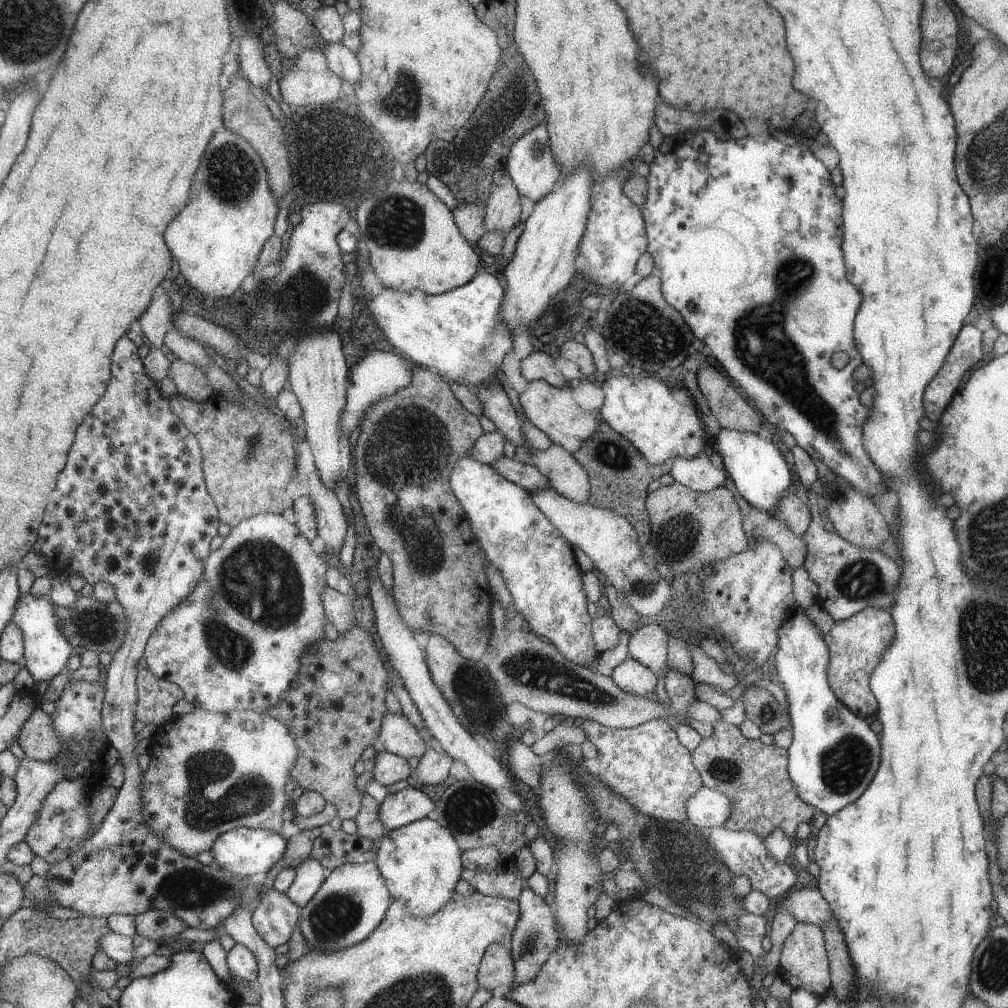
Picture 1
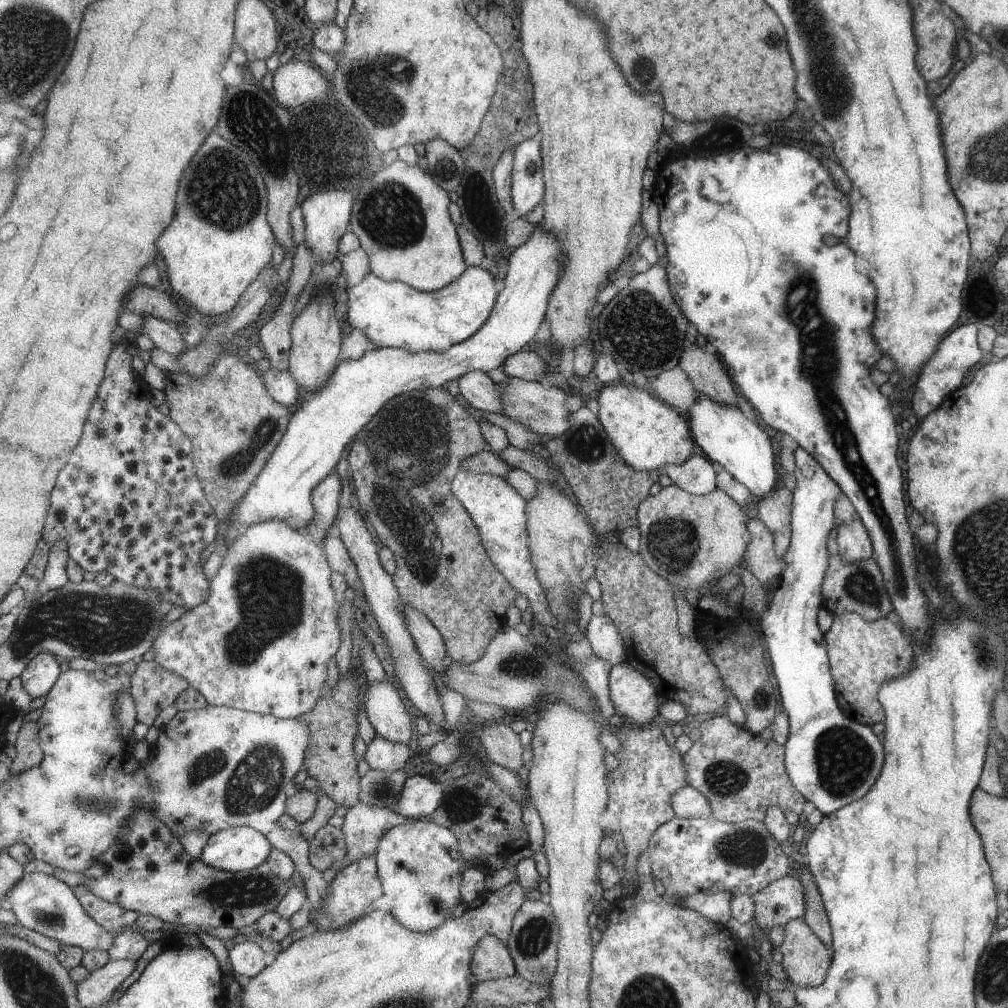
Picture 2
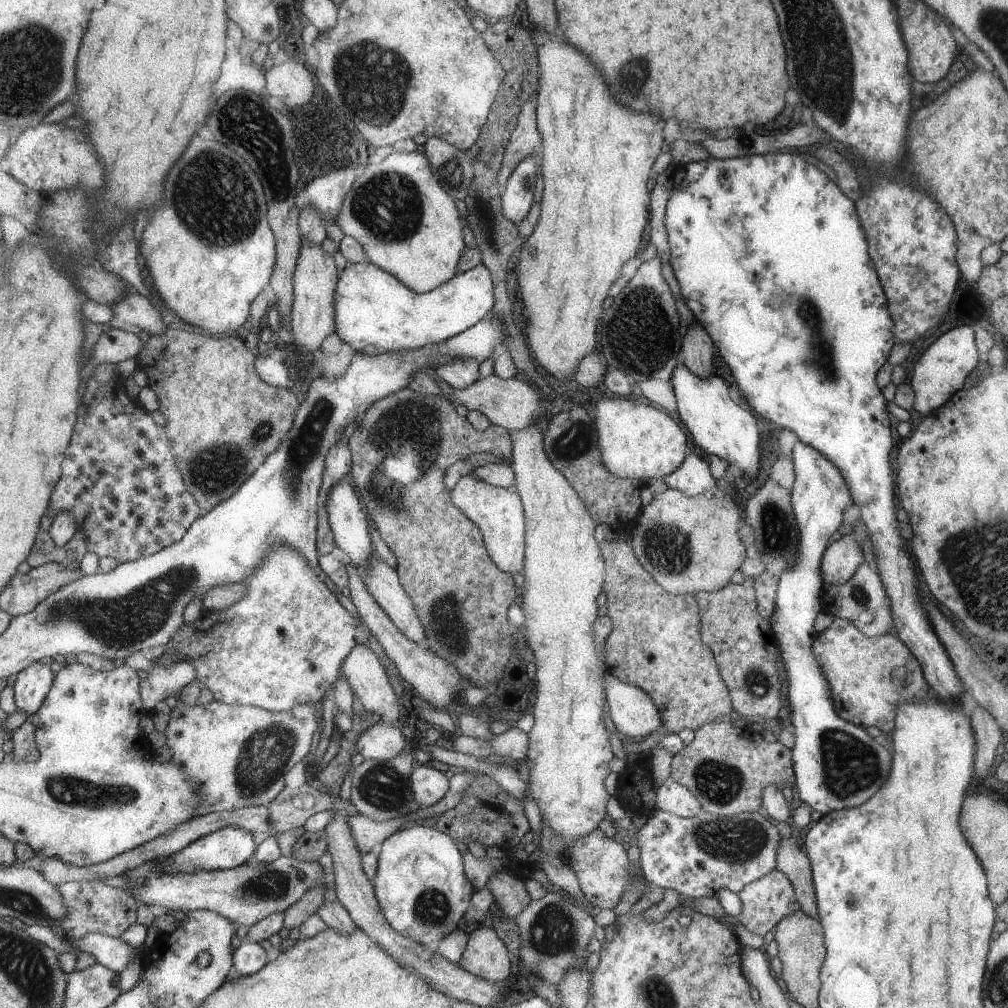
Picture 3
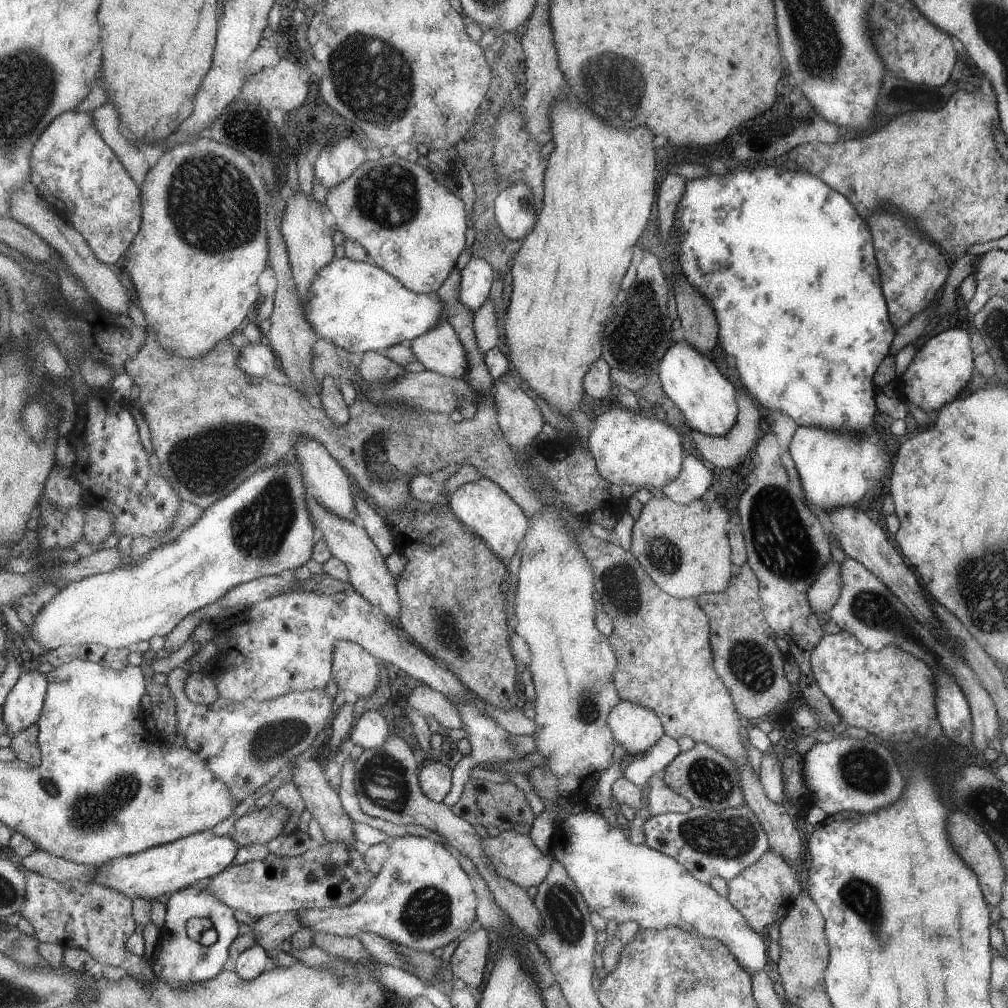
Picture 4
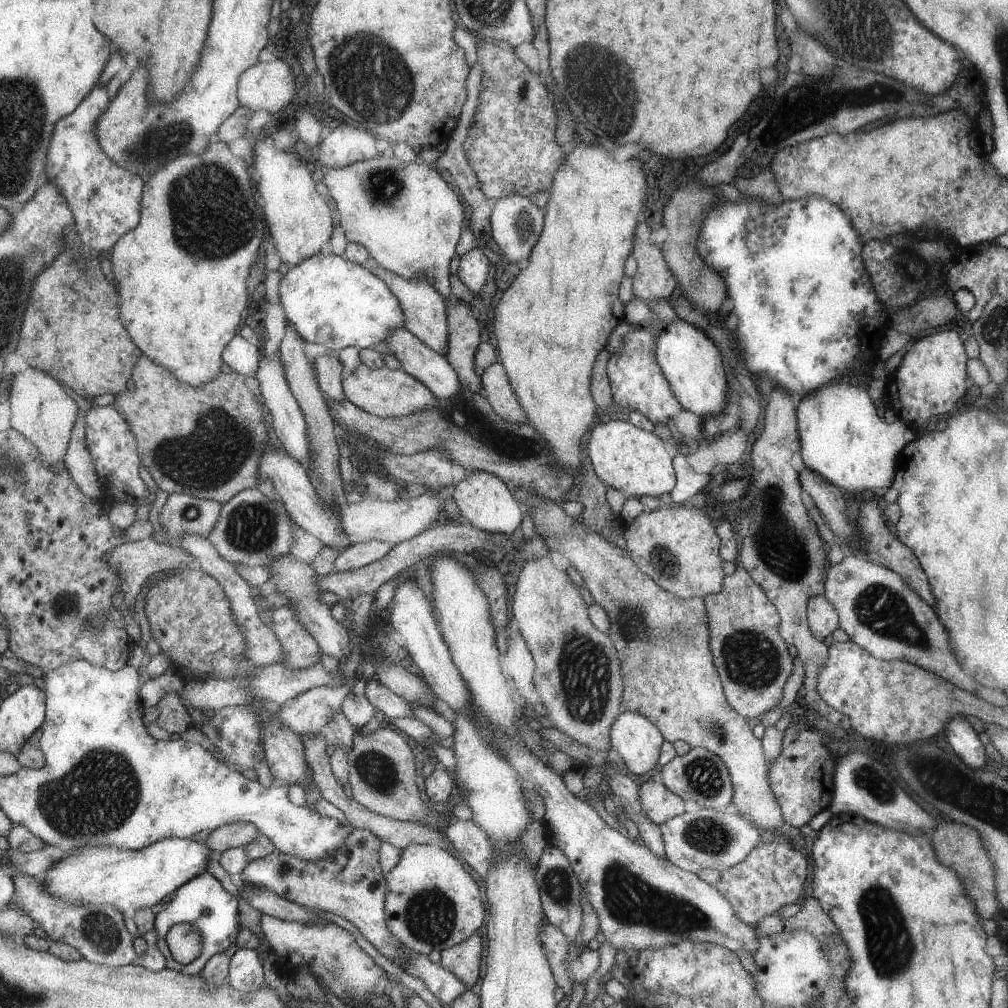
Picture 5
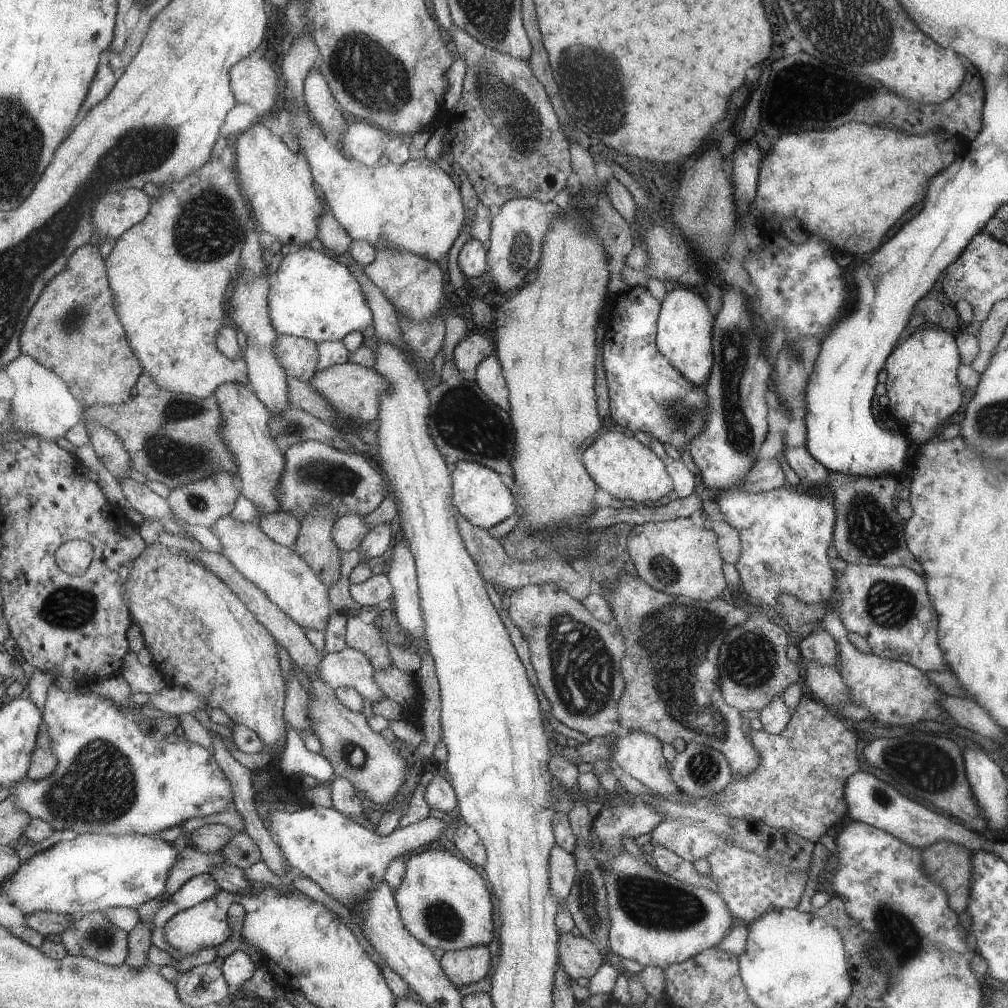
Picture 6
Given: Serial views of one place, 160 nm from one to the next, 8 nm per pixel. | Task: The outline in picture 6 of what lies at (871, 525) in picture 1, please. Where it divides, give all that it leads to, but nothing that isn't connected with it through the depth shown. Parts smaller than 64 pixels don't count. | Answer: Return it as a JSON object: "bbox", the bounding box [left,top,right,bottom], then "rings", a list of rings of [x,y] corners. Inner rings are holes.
{"bbox":[798,622,837,666],"rings":[[[815,622],[815,630],[798,642],[798,652],[806,662],[813,660],[823,666],[832,666],[837,663],[837,644],[832,636]]]}

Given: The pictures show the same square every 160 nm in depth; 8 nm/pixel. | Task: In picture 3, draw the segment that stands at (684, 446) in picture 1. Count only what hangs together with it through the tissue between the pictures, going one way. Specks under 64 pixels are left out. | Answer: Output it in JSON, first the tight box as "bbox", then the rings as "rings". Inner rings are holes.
{"bbox":[593,397,685,480],"rings":[[[624,397],[601,398],[595,406],[593,422],[598,436],[602,465],[614,477],[646,480],[663,478],[672,473],[683,460],[685,432],[661,409]]]}

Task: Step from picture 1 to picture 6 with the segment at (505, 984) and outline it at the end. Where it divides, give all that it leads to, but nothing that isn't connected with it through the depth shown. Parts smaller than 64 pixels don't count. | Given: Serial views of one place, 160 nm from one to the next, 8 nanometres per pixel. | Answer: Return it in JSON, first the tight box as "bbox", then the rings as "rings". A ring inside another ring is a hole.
{"bbox":[440,944,489,986],"rings":[[[483,944],[453,951],[445,951],[440,965],[446,978],[454,986],[464,986],[478,982],[489,970],[489,950]]]}

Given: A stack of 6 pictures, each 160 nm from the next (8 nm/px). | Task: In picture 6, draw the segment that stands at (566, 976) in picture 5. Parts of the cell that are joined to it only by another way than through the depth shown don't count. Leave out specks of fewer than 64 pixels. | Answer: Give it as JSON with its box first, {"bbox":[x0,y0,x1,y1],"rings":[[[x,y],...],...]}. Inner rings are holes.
{"bbox":[558,933,603,980],"rings":[[[567,933],[559,936],[558,952],[559,966],[569,980],[590,979],[603,963],[597,948],[581,935],[575,937]]]}

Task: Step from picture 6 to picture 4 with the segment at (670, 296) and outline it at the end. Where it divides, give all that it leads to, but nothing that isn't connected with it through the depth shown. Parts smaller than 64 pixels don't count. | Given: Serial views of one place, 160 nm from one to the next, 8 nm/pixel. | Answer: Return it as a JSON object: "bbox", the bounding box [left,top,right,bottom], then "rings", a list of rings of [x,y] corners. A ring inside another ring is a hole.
{"bbox":[657,343,738,436],"rings":[[[671,343],[669,350],[662,356],[657,376],[669,404],[681,411],[691,430],[711,436],[725,436],[737,422],[738,410],[733,386],[717,372],[715,364],[707,356],[701,356],[691,345]]]}

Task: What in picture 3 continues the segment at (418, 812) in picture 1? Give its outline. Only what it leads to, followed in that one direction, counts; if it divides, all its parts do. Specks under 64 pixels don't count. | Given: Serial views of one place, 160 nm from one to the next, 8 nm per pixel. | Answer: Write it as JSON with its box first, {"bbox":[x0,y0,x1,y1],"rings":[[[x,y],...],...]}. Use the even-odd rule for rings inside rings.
{"bbox":[409,765,449,806],"rings":[[[421,765],[409,775],[409,786],[414,801],[419,806],[434,805],[449,792],[449,773],[443,773],[429,765]]]}

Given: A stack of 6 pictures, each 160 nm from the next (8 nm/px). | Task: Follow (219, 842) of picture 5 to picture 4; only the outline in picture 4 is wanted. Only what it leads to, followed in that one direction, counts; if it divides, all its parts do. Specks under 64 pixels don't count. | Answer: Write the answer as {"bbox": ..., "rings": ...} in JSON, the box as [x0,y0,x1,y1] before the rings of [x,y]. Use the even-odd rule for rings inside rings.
{"bbox":[227,800,289,847],"rings":[[[272,800],[271,804],[257,810],[250,810],[239,817],[227,836],[231,837],[238,847],[255,843],[264,844],[281,833],[288,817],[289,812],[284,806]]]}

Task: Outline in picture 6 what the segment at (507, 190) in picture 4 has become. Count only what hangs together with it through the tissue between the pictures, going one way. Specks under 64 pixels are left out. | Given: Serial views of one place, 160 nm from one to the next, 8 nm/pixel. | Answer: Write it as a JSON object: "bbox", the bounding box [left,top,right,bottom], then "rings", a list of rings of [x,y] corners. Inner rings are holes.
{"bbox":[486,197,561,292],"rings":[[[516,197],[496,209],[490,222],[489,246],[486,255],[486,279],[491,280],[497,292],[519,288],[525,274],[537,268],[541,242],[550,230],[553,216],[561,212],[553,202],[541,204],[535,198]]]}

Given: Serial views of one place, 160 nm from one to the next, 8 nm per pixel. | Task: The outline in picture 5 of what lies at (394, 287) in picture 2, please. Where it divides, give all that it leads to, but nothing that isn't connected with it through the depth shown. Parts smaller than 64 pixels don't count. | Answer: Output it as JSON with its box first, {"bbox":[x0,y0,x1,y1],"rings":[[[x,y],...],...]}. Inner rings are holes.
{"bbox":[277,247,489,352],"rings":[[[479,247],[471,248],[460,256],[456,271],[457,278],[470,292],[477,295],[477,292],[487,280],[489,263]],[[331,252],[312,254],[298,262],[298,265],[289,268],[279,279],[277,292],[280,305],[284,309],[284,318],[294,332],[308,344],[323,345],[333,352],[346,346],[356,346],[358,349],[373,348],[393,329],[402,327],[404,323],[404,314],[398,299],[378,275]]]}

